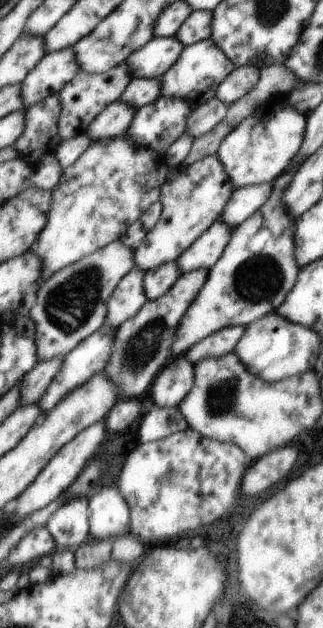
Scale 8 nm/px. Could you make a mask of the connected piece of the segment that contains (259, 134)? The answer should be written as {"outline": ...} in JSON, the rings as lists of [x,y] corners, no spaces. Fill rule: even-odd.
{"outline":[[[288,95],[270,98],[267,103],[256,108],[220,141],[216,155],[222,163],[223,171],[234,188],[259,183],[273,183],[289,165],[302,145],[306,131],[306,116],[288,103]]]}

